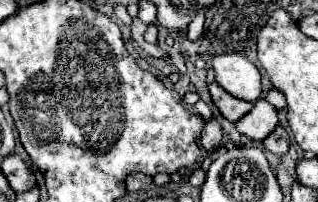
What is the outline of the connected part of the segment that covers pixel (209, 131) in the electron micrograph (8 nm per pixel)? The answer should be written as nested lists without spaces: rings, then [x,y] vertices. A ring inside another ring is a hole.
[[[212,118],[212,120],[206,122],[206,126],[202,130],[200,142],[202,142],[204,150],[212,150],[212,148],[220,146],[220,142],[222,142],[222,128],[220,128],[220,124],[218,124],[216,118]]]

